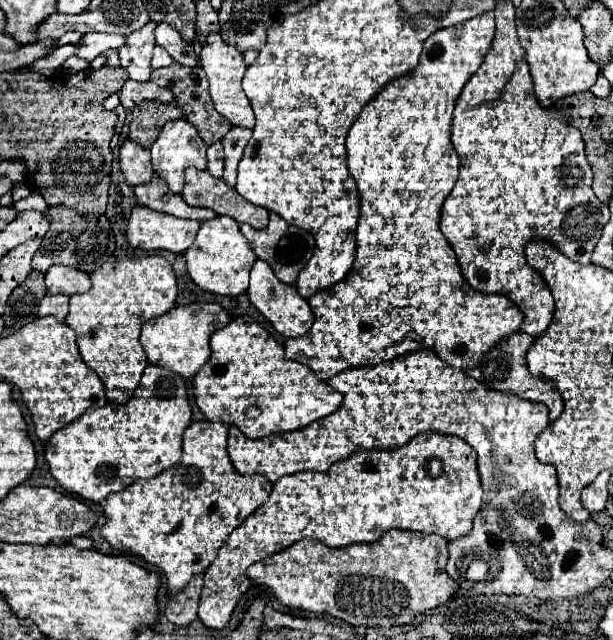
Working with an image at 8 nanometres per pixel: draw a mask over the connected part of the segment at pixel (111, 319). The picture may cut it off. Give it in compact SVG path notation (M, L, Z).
M143 256L105 262L91 272L91 282L93 286L89 292L71 296L71 308L65 324L75 330L81 358L99 374L107 400L127 404L149 364L139 344L141 326L175 306L177 280L165 258Z

